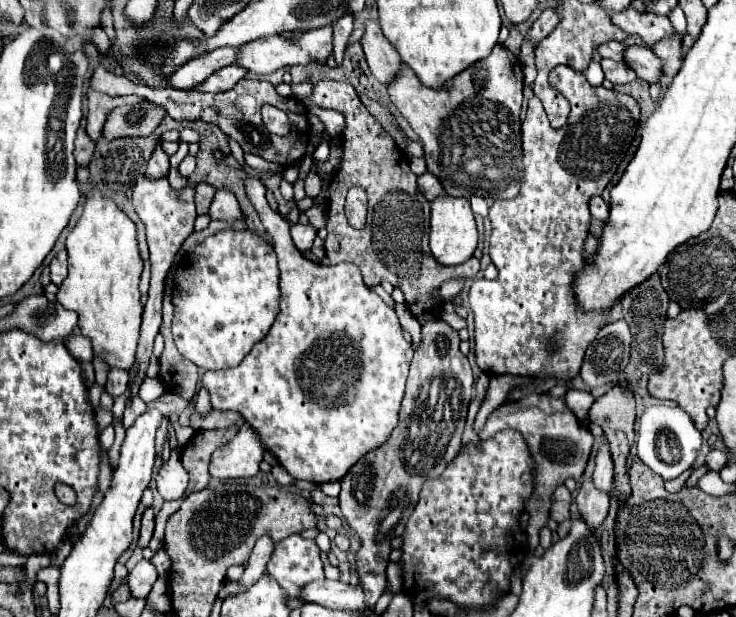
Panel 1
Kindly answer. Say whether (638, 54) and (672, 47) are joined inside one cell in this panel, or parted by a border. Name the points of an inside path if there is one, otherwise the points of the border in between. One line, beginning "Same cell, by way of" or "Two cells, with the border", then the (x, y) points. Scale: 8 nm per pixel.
Two cells, with the border (652, 48), (652, 51), (655, 54), (657, 54), (659, 60), (662, 62), (663, 75)

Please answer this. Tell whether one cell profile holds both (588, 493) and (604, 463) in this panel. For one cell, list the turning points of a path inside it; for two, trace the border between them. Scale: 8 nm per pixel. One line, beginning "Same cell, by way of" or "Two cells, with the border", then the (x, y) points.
Two cells, with the border (592, 478), (593, 482), (598, 486), (598, 489), (601, 489), (602, 491), (605, 491), (609, 494)

